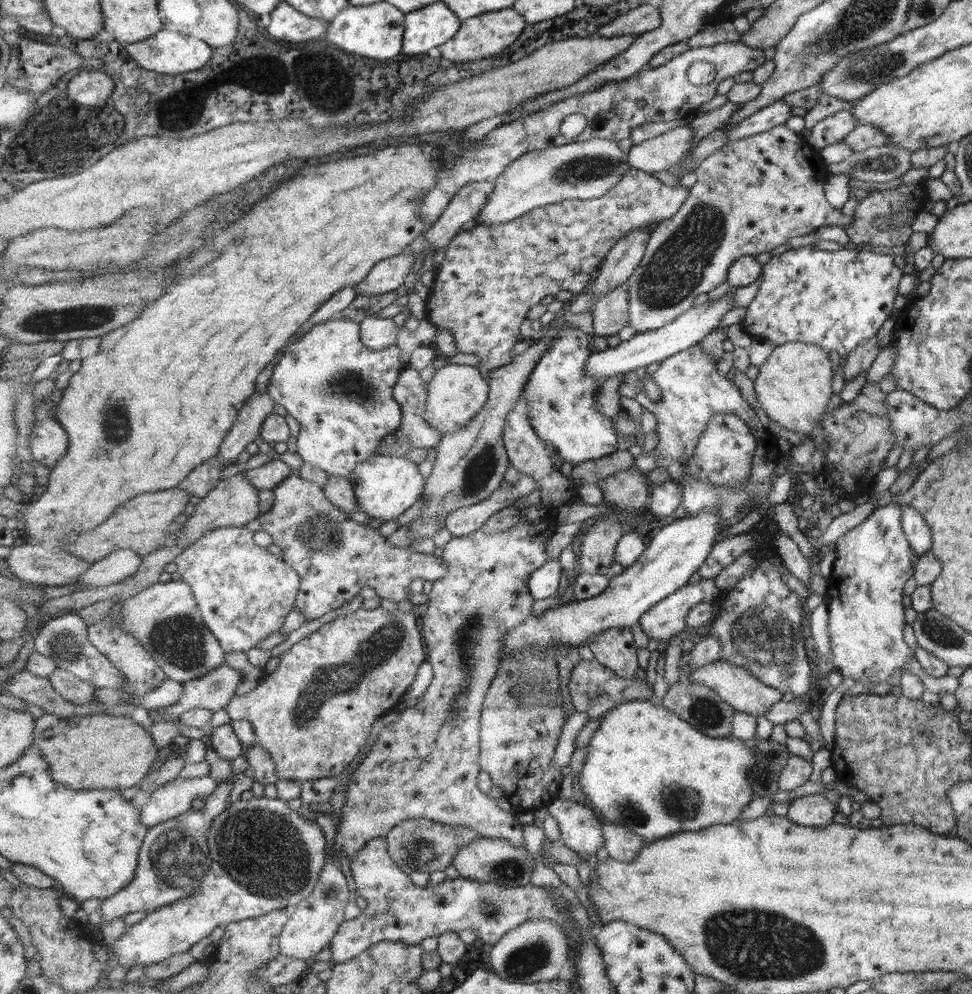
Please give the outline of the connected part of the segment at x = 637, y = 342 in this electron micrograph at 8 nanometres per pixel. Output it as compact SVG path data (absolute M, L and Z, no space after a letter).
M733 291L726 292L718 300L708 300L688 310L671 325L658 330L636 334L633 339L624 341L617 347L609 347L605 351L593 353L592 358L588 359L586 372L598 380L598 378L604 378L604 376L608 379L612 378L612 376L618 376L618 374L644 371L646 366L650 366L654 362L668 360L671 356L698 345L708 333L716 328L718 323L722 322L722 317L734 307L732 306L732 295L734 295Z

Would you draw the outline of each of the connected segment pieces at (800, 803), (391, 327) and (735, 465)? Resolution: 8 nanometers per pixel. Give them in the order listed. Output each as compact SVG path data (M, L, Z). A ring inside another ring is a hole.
M809 794L793 800L788 807L787 818L800 826L821 827L830 825L837 809L822 794Z
M370 315L365 318L362 325L364 343L368 343L374 351L384 351L396 345L400 328L392 318L381 318Z
M730 412L718 413L708 422L706 433L699 439L698 449L694 460L693 469L686 471L688 477L710 481L715 487L733 486L750 477L750 468L755 450L755 437L751 428L743 422L742 417Z

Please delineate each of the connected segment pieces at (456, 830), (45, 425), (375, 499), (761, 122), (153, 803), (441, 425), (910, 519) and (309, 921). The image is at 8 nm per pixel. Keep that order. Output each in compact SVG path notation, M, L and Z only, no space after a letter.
M419 818L404 821L395 826L387 839L390 843L392 857L404 871L412 874L414 870L420 870L431 874L450 868L464 847L482 837L480 831L472 827L445 825L429 818Z
M51 398L37 400L38 427L36 435L26 441L33 454L36 454L36 460L44 466L53 466L53 468L68 453L71 446L68 432L57 418L57 406Z
M378 454L367 462L361 463L351 479L356 488L362 512L374 518L382 518L384 522L396 520L402 516L427 492L427 479L420 465L410 458Z
M780 99L748 116L740 124L736 124L728 133L728 142L766 132L774 126L786 124L792 115L792 106Z
M211 774L192 779L178 777L152 794L148 804L142 807L142 819L152 830L180 814L187 814L198 798L212 796L218 786L220 781Z
M450 363L438 369L428 392L426 419L446 436L468 427L484 409L491 398L491 381L484 377L477 366Z
M899 504L902 510L902 530L910 546L921 556L926 550L930 550L930 528L927 521L914 507L908 504Z
M334 862L326 863L323 876L314 893L306 898L291 916L281 937L282 953L290 958L310 960L322 950L331 947L340 925L346 921L346 906L352 898L352 888L348 876Z

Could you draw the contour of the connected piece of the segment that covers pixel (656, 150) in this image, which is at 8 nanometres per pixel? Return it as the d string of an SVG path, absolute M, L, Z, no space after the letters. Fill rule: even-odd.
M686 124L669 130L662 136L635 144L629 152L632 167L646 172L662 172L680 164L680 160L692 150L696 140L694 125Z

